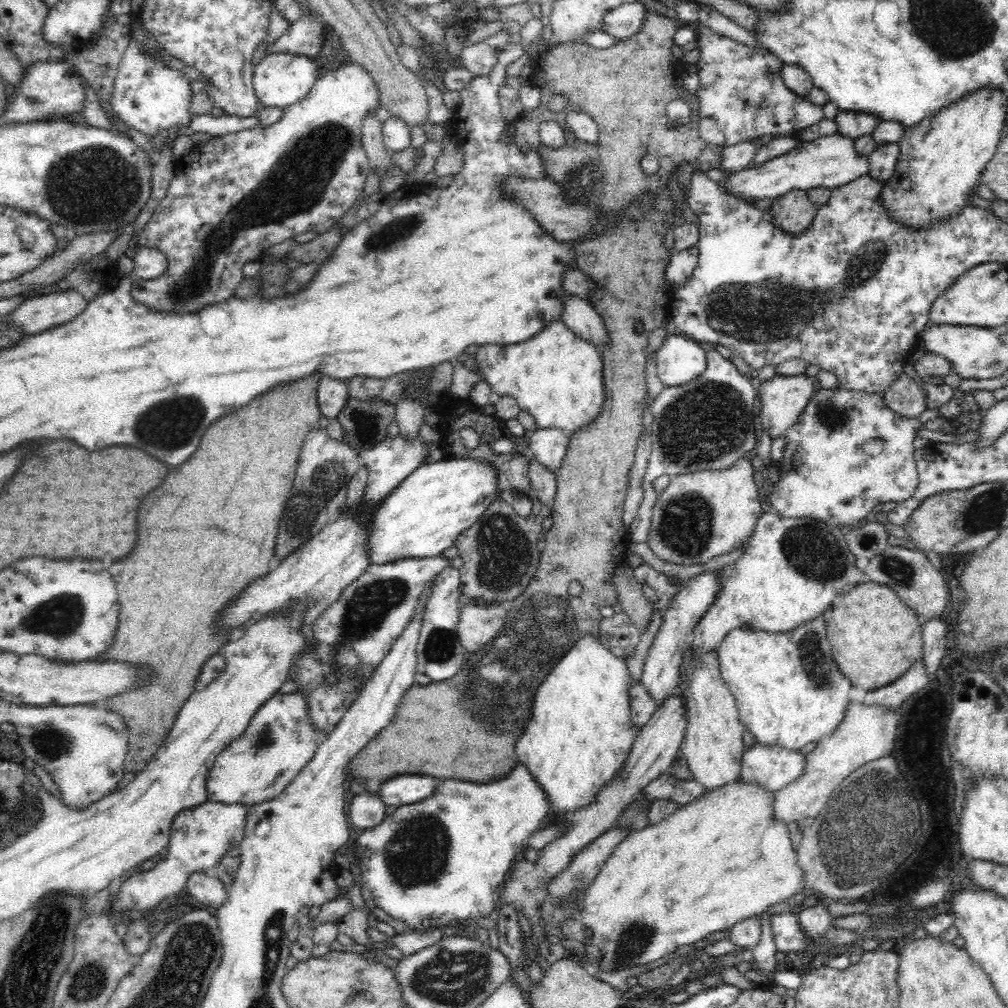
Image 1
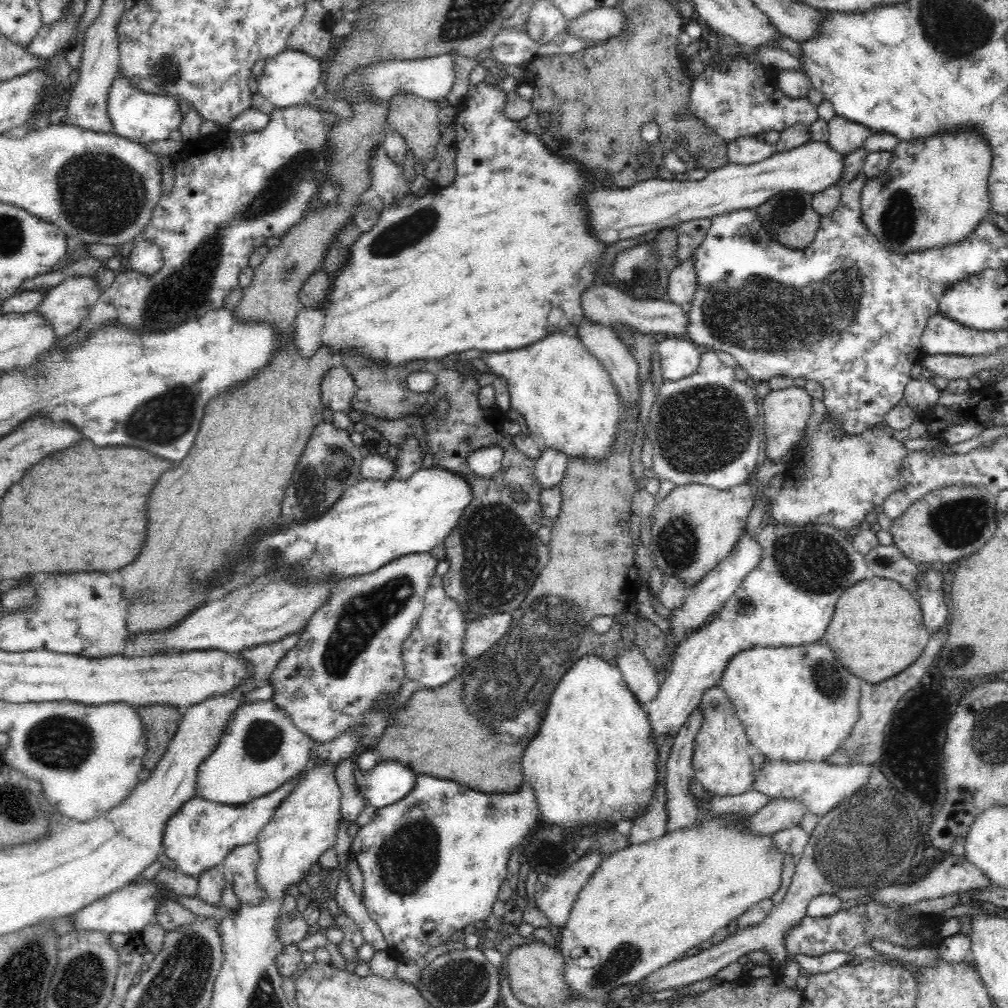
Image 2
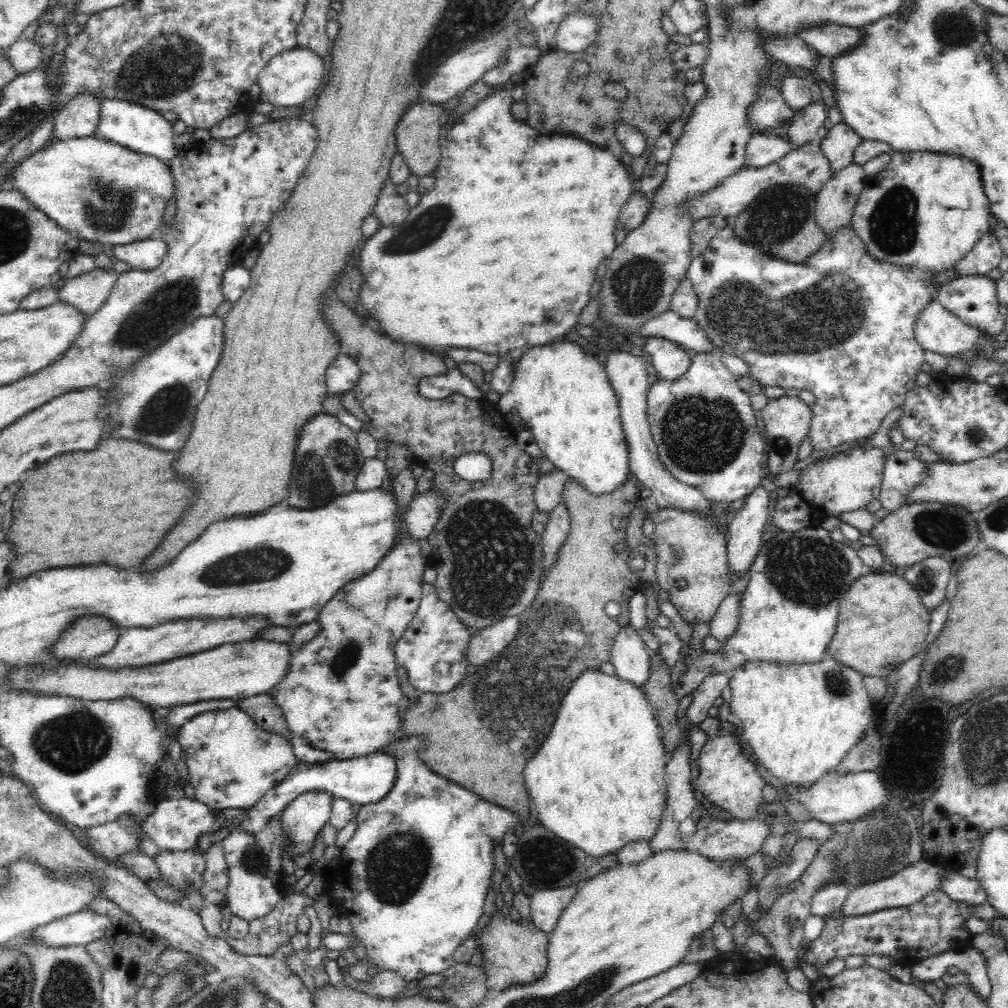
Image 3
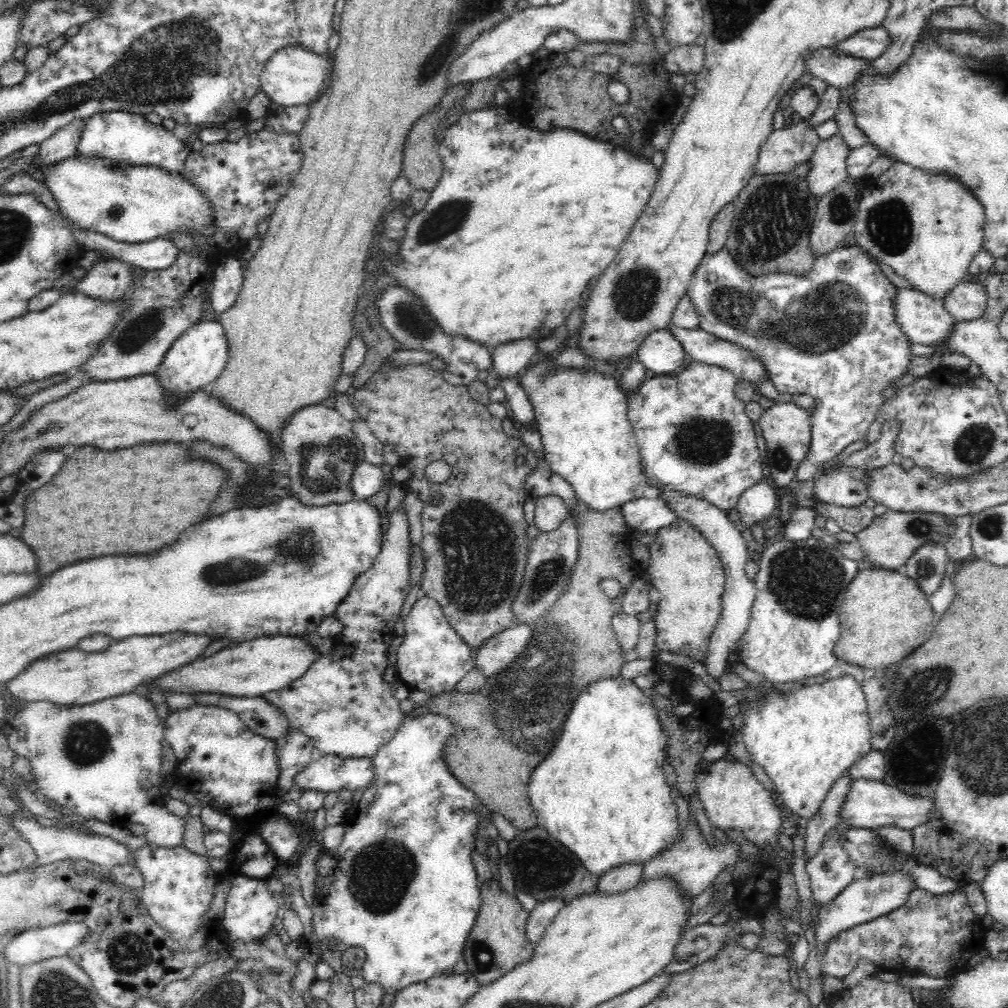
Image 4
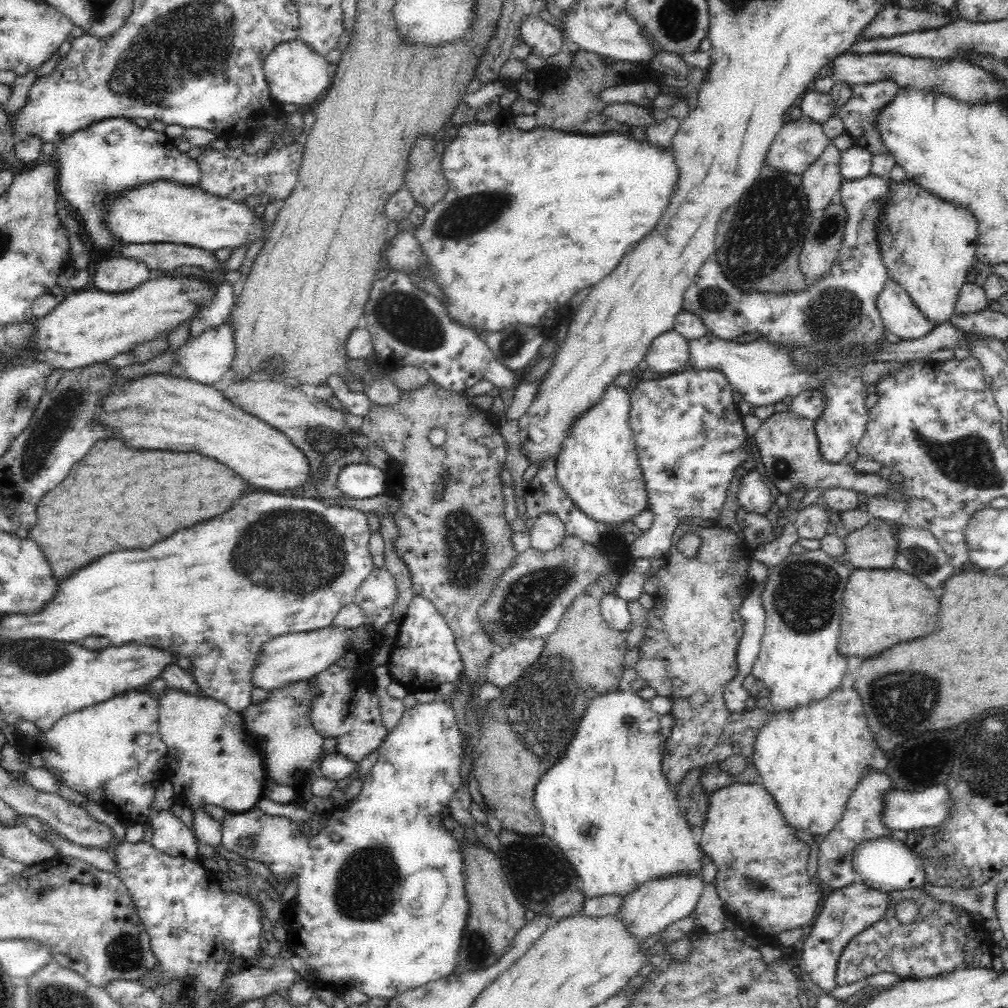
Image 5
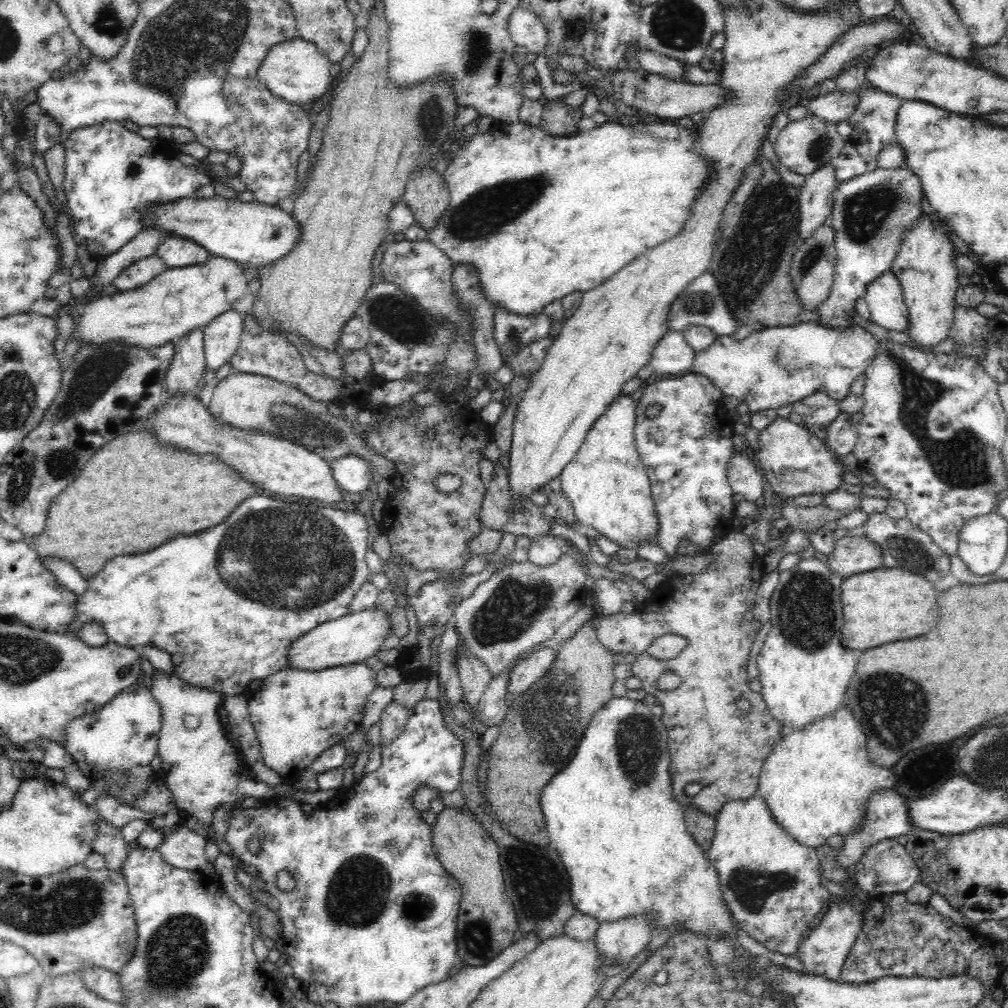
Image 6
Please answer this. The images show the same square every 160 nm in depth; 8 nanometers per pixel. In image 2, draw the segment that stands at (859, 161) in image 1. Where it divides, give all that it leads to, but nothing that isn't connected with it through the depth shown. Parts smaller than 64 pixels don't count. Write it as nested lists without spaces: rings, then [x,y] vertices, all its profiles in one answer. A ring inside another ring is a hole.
[[[811,140],[802,146],[774,153],[756,164],[728,162],[714,171],[708,171],[704,180],[698,182],[654,178],[622,190],[595,190],[586,198],[590,227],[594,237],[608,246],[635,239],[651,230],[673,228],[692,220],[711,220],[714,216],[726,216],[742,210],[755,210],[780,192],[802,190],[814,195],[843,181],[847,168],[844,160],[827,143]]]

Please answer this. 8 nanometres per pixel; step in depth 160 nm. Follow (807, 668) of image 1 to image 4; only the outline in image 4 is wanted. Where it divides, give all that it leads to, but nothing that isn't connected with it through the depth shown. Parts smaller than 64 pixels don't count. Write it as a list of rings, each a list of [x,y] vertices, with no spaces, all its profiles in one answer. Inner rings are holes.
[[[840,676],[840,678],[834,678],[834,680],[826,680],[822,682],[822,684],[812,684],[812,686],[802,686],[797,688],[780,688],[774,692],[770,692],[772,686],[767,686],[763,690],[768,690],[768,702],[766,704],[761,704],[759,702],[759,693],[761,690],[750,690],[748,694],[746,694],[746,702],[744,702],[743,708],[746,710],[744,712],[744,730],[742,730],[742,734],[744,735],[746,750],[750,754],[750,758],[754,764],[758,764],[758,766],[762,766],[764,768],[766,774],[771,778],[772,782],[774,782],[774,787],[778,795],[780,795],[780,799],[782,799],[782,803],[790,810],[792,814],[797,818],[807,818],[808,821],[819,811],[820,806],[824,804],[824,800],[826,800],[826,796],[828,796],[828,792],[832,790],[832,785],[844,774],[848,771],[848,768],[852,766],[856,760],[862,758],[865,754],[868,754],[873,750],[871,747],[871,733],[869,728],[869,715],[867,711],[867,701],[865,700],[865,695],[863,694],[863,689],[860,683],[851,676]]]

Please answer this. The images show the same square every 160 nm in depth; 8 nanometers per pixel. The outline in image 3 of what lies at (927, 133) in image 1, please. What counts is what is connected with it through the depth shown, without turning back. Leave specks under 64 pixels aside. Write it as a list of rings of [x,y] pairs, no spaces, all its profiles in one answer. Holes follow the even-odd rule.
[[[895,152],[890,164],[865,182],[850,227],[870,257],[934,274],[953,270],[955,264],[970,254],[970,250],[988,233],[991,216],[978,166],[972,161],[956,155]]]

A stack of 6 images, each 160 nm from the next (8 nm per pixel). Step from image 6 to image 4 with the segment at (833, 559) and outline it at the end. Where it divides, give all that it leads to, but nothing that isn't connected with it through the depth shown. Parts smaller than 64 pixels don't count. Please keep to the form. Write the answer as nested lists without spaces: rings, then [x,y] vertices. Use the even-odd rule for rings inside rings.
[[[886,511],[881,516],[875,516],[866,528],[862,528],[855,534],[856,543],[862,549],[862,558],[865,562],[872,562],[875,566],[895,571],[905,564],[912,556],[914,548],[926,544],[926,542],[945,542],[954,530],[950,531],[944,515],[927,512],[896,512]]]

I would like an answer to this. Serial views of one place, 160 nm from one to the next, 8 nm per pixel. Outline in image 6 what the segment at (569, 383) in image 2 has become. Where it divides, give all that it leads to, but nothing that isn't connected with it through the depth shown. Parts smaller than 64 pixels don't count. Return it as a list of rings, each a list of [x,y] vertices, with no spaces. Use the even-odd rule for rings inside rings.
[[[618,395],[606,412],[594,422],[585,441],[581,444],[578,454],[574,456],[572,462],[564,467],[559,476],[563,493],[573,505],[577,520],[595,528],[598,534],[602,534],[604,538],[614,542],[618,549],[636,548],[638,550],[642,543],[644,545],[657,544],[657,532],[659,531],[659,520],[654,506],[651,482],[635,441],[636,409],[637,402],[629,395]]]

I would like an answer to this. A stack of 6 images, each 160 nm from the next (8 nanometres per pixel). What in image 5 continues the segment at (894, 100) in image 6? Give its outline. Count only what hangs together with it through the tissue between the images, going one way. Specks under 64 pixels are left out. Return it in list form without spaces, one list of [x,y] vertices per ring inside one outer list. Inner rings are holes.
[[[888,79],[853,88],[852,96],[839,108],[837,116],[843,120],[845,132],[854,145],[864,147],[873,155],[887,151],[877,131],[877,116],[897,97],[898,91],[898,85]]]

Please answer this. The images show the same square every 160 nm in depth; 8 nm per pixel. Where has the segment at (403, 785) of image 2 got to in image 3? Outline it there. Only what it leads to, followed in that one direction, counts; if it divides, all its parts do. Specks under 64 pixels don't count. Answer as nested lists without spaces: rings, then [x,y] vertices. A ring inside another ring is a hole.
[[[376,752],[366,756],[356,756],[348,760],[328,760],[328,762],[297,762],[296,766],[290,770],[286,778],[278,786],[266,792],[266,796],[256,803],[252,808],[246,809],[246,816],[241,820],[241,828],[246,832],[255,835],[267,826],[268,820],[278,812],[283,811],[298,796],[306,792],[326,792],[333,798],[342,798],[361,805],[367,803],[378,803],[393,788],[394,785],[394,759],[385,752]],[[164,799],[157,802],[154,812],[140,822],[140,827],[142,827],[144,836],[152,838],[158,848],[164,850],[194,850],[196,848],[196,838],[200,834],[218,832],[226,824],[224,818],[216,817],[212,811],[213,809],[208,808],[206,804],[202,804],[195,799]]]

